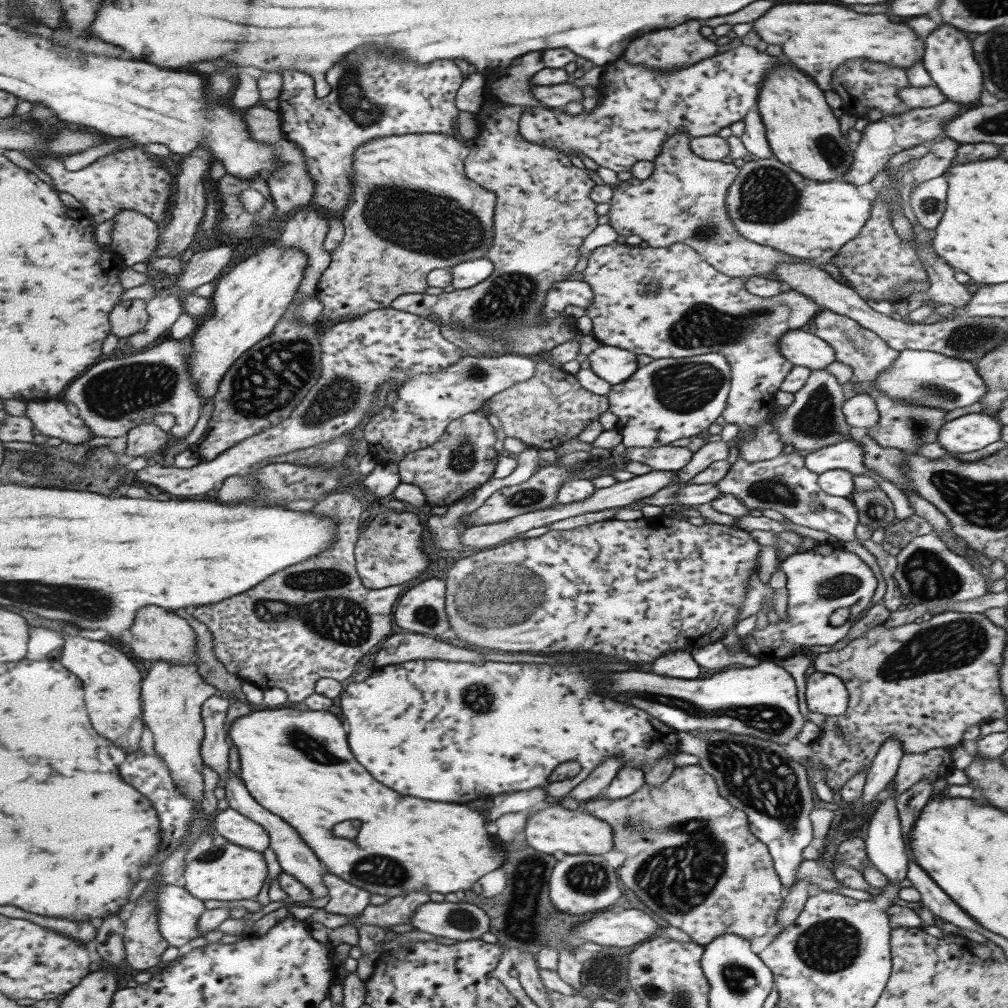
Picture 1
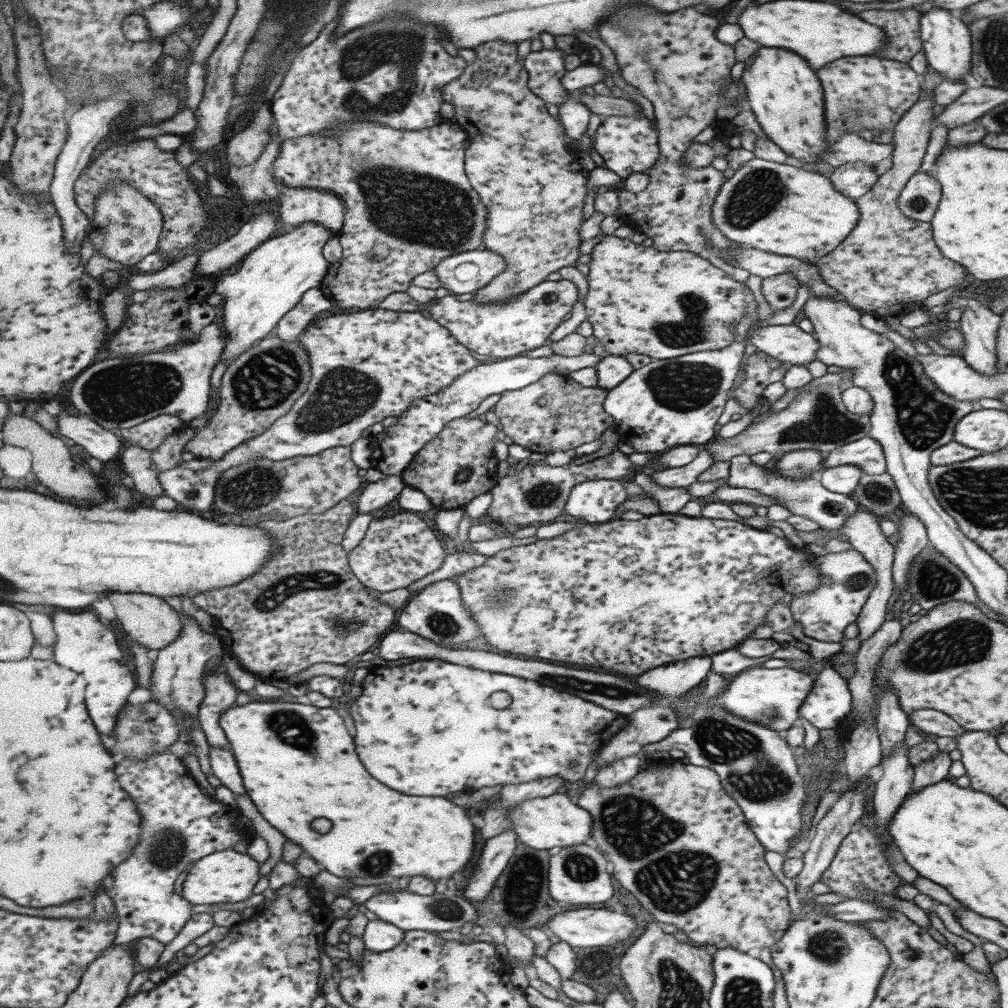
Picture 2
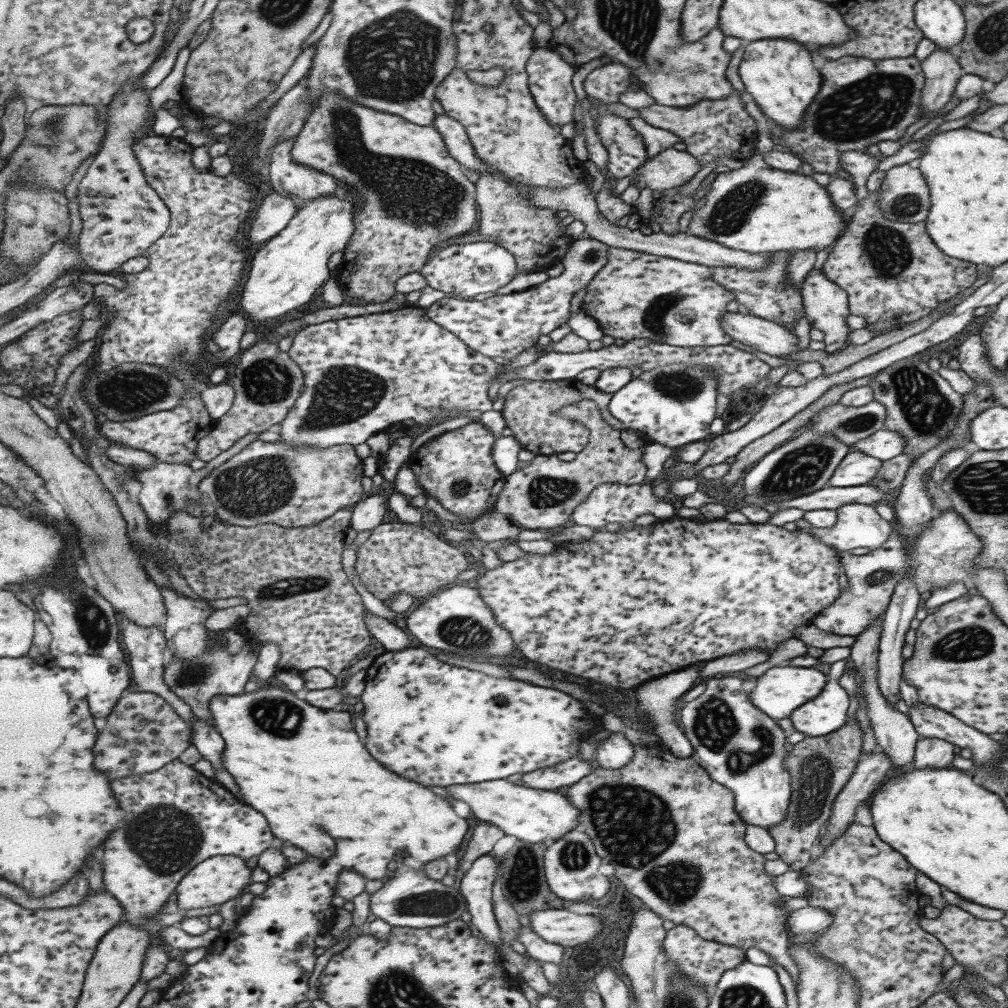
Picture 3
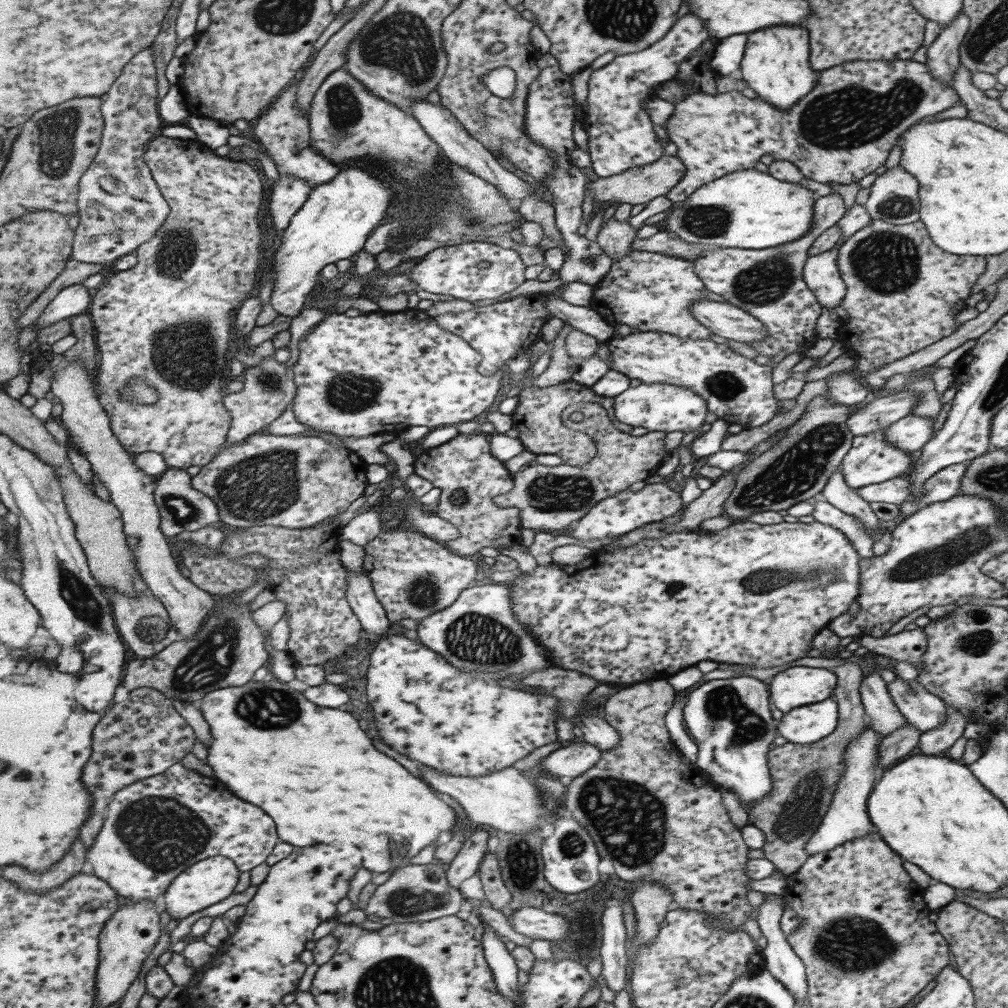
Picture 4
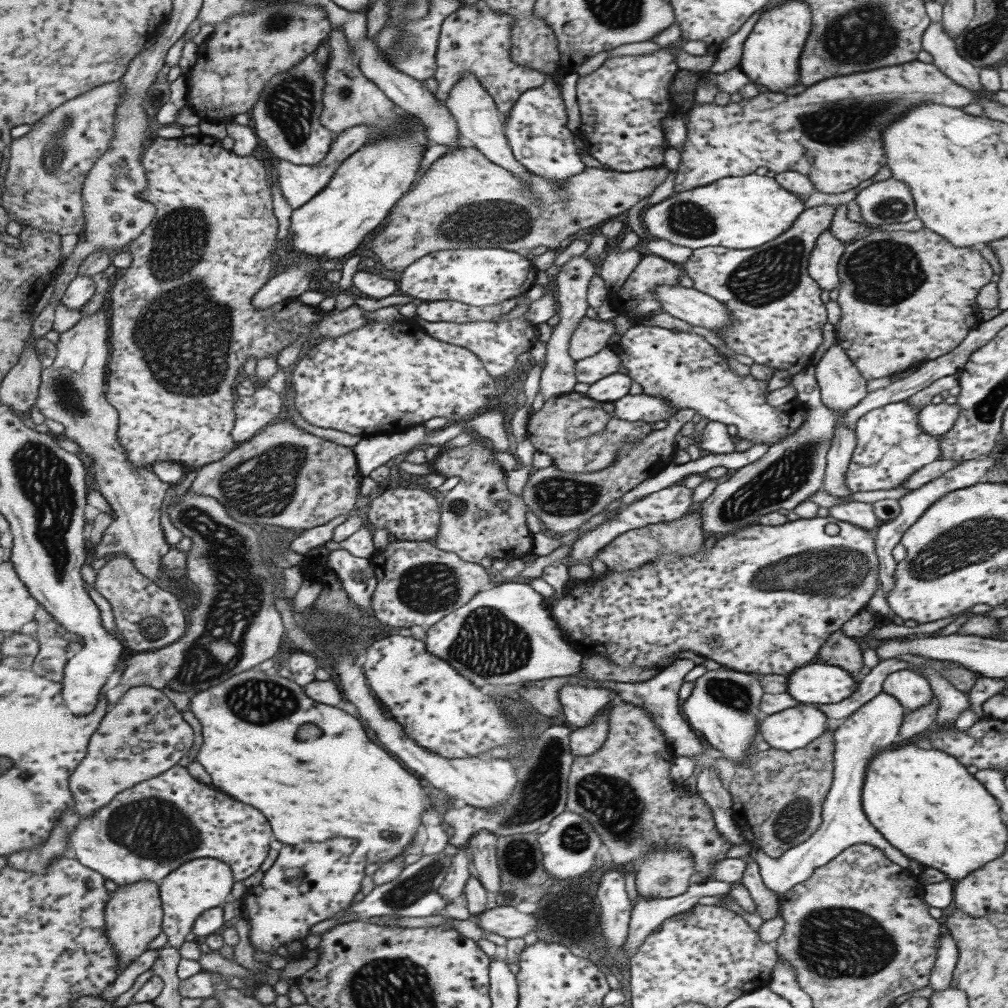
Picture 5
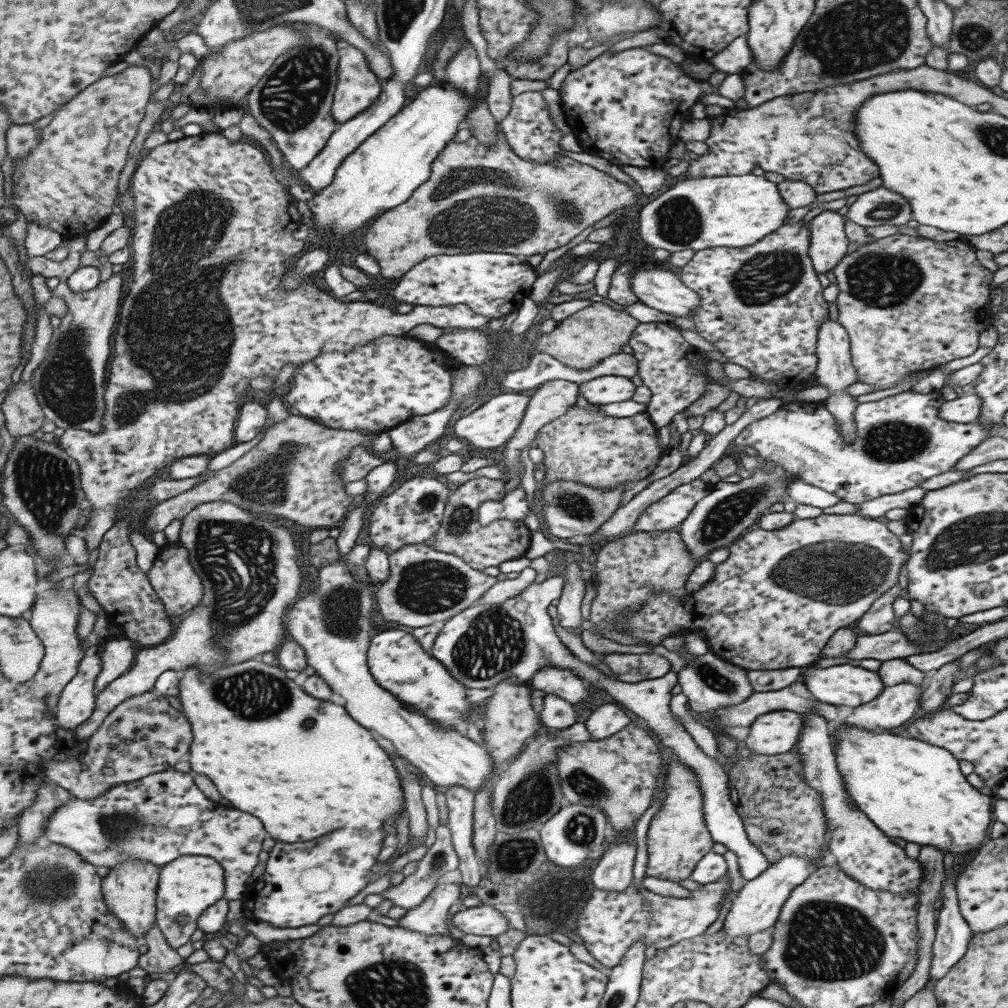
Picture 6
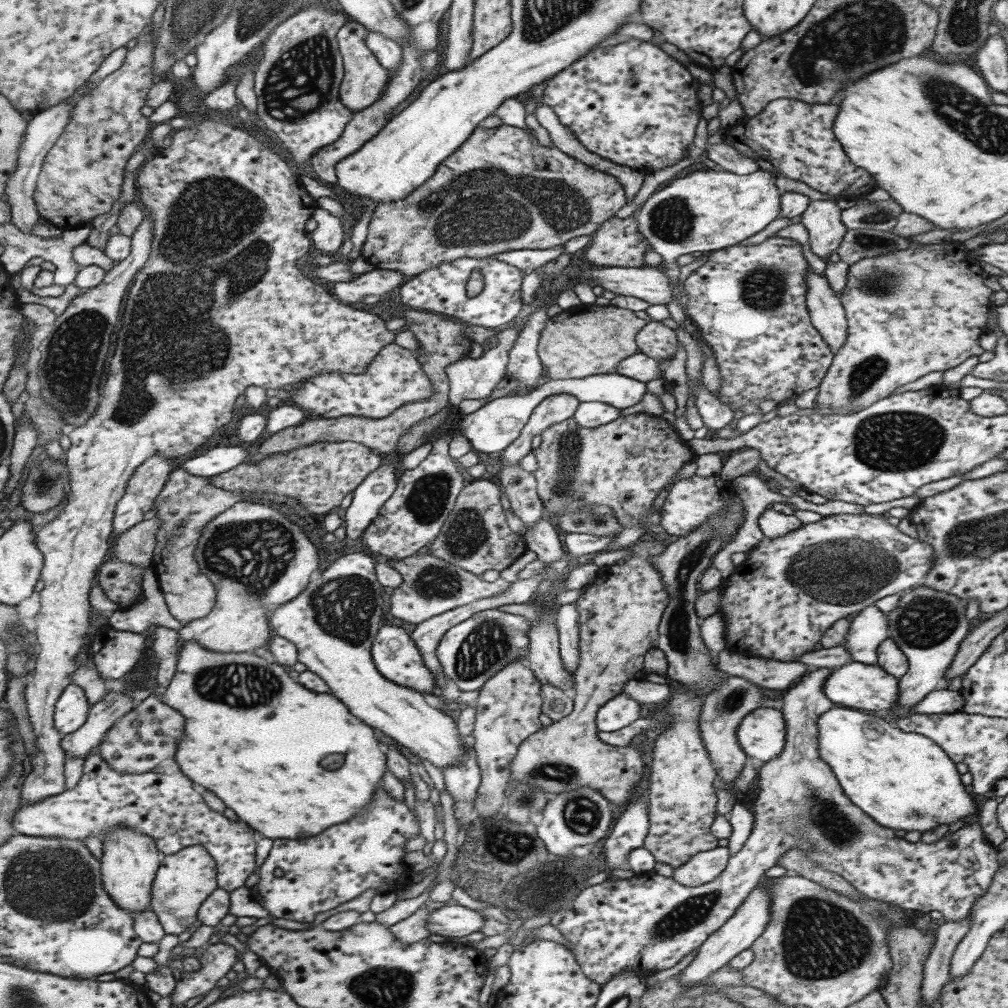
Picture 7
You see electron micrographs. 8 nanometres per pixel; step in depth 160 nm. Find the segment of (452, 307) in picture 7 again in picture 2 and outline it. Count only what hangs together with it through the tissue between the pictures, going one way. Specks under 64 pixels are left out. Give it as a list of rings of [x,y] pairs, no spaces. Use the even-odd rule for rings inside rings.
[[[483,249],[462,252],[443,259],[434,271],[441,286],[458,297],[470,297],[506,270],[506,260],[499,253]]]

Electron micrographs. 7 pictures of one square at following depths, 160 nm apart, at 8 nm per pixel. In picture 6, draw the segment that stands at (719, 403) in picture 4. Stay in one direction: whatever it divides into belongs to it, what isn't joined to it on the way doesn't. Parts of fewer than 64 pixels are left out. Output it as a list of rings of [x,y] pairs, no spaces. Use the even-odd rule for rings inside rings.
[[[665,322],[638,323],[627,344],[632,348],[632,355],[637,361],[637,373],[635,374],[639,376],[642,384],[651,391],[651,399],[646,405],[646,414],[657,430],[668,425],[673,415],[685,411],[685,408],[703,396],[705,387],[709,384],[707,383],[707,376],[703,369],[697,369],[691,365],[692,358],[695,356],[695,349],[683,340],[677,327]],[[905,391],[875,402],[857,404],[852,415],[855,440],[851,444],[843,444],[843,440],[837,434],[840,424],[825,407],[795,402],[778,413],[750,422],[735,437],[733,445],[753,448],[757,451],[758,459],[772,462],[805,484],[822,488],[825,492],[838,496],[843,502],[857,505],[884,494],[897,494],[902,490],[915,488],[935,474],[952,470],[964,454],[971,452],[989,437],[989,428],[983,428],[975,421],[958,423],[937,418],[937,409],[943,402],[939,391],[929,394]]]

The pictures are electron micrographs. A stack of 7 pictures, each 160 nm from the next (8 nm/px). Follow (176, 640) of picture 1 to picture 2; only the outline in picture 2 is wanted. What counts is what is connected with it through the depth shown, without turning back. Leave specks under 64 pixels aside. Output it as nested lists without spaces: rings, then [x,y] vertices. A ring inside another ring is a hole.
[[[111,592],[109,600],[113,602],[119,625],[125,630],[135,643],[145,645],[149,650],[160,652],[179,638],[183,630],[182,615],[176,612],[163,600],[163,597],[152,594],[123,594]]]

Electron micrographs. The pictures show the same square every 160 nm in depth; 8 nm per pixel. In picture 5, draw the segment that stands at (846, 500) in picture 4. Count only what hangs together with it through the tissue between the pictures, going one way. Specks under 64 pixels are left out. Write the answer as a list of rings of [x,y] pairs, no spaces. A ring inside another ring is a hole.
[[[841,423],[838,425],[833,432],[829,450],[826,452],[826,467],[821,488],[830,495],[839,497],[839,500],[847,500],[846,496],[851,492],[844,486],[844,474],[851,452],[855,448],[855,434],[854,430],[841,426]]]

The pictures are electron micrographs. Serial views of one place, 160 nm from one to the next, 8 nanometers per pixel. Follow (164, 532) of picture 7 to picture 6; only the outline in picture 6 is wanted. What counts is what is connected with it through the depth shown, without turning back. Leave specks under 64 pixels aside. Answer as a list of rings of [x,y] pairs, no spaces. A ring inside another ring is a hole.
[[[181,540],[170,543],[170,547],[161,549],[153,568],[148,572],[151,584],[164,602],[166,613],[169,616],[189,615],[202,602],[206,590],[202,578],[195,570],[190,560],[188,548],[181,544]]]

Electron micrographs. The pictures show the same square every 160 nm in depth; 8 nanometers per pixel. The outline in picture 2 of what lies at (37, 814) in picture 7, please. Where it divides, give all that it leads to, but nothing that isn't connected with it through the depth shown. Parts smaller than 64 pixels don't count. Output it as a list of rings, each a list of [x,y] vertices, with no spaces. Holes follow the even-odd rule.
[[[169,751],[144,760],[124,758],[116,765],[116,773],[122,787],[138,804],[139,812],[142,813],[142,829],[139,844],[129,856],[129,860],[119,864],[119,868],[115,868],[113,872],[112,890],[115,893],[114,903],[119,916],[119,928],[113,945],[133,944],[139,938],[149,936],[169,946],[194,916],[195,905],[191,905],[182,895],[175,894],[175,882],[179,874],[204,857],[230,850],[235,844],[241,844],[251,834],[253,822],[247,816],[243,816],[238,808],[234,809],[217,801],[214,796],[203,794],[201,786],[183,761]]]

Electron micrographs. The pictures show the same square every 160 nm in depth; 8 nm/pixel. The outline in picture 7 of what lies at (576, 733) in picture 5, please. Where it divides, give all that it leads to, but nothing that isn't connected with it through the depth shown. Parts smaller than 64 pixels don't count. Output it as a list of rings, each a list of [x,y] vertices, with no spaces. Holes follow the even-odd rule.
[[[625,693],[606,700],[596,710],[595,724],[598,732],[613,732],[639,718],[640,704]]]

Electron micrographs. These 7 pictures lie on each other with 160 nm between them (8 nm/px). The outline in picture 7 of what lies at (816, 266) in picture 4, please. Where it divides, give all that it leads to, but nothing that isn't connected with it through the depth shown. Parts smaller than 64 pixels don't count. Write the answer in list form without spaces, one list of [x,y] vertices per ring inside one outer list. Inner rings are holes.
[[[811,199],[800,214],[800,222],[808,232],[810,251],[824,261],[830,252],[835,252],[846,231],[840,221],[840,211],[836,200]]]

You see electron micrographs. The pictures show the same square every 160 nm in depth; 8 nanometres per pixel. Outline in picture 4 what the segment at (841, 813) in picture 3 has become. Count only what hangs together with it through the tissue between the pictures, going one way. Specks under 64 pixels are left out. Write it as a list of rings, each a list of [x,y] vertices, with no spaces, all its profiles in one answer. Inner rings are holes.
[[[903,723],[899,729],[884,736],[878,746],[878,766],[889,768],[918,744],[920,733],[912,724]]]

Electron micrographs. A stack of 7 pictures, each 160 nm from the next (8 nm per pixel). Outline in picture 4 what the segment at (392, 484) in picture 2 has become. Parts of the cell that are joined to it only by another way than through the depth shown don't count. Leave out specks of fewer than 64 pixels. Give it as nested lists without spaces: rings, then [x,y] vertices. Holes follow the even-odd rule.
[[[373,510],[361,511],[349,524],[341,530],[341,538],[358,546],[367,546],[383,531],[381,514]]]

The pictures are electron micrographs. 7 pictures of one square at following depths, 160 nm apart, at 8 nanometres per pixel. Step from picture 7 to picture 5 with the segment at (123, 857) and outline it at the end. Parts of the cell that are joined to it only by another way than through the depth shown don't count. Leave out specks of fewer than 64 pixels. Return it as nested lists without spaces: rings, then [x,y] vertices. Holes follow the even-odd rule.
[[[141,880],[131,886],[120,886],[112,893],[106,909],[106,927],[109,930],[111,942],[120,956],[120,968],[123,972],[138,956],[141,956],[149,944],[164,932],[164,909],[160,886],[149,880]]]

